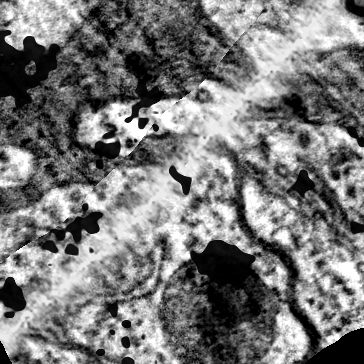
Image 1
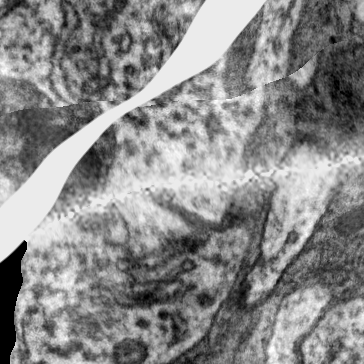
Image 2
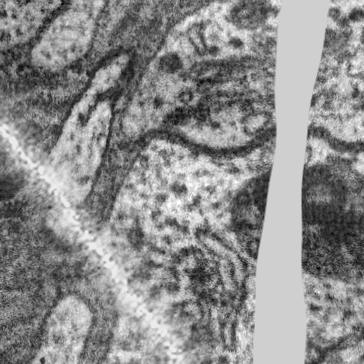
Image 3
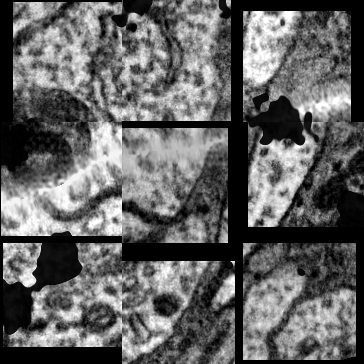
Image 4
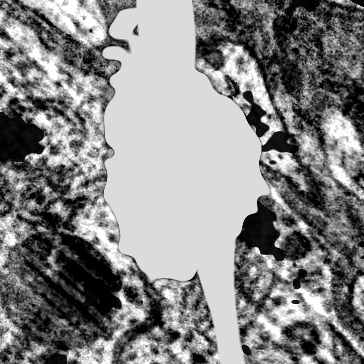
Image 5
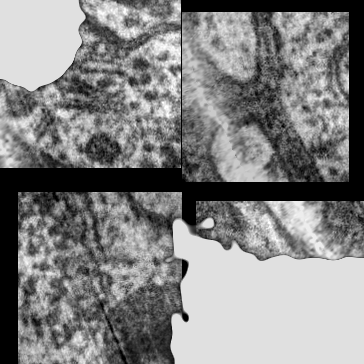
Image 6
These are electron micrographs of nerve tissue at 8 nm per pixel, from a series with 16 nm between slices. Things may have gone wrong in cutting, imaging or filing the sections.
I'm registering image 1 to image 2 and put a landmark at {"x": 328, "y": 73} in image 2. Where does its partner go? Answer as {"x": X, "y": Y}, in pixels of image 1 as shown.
{"x": 8, "y": 131}

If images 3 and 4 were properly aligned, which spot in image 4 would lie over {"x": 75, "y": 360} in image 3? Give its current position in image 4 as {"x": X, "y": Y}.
{"x": 249, "y": 24}

